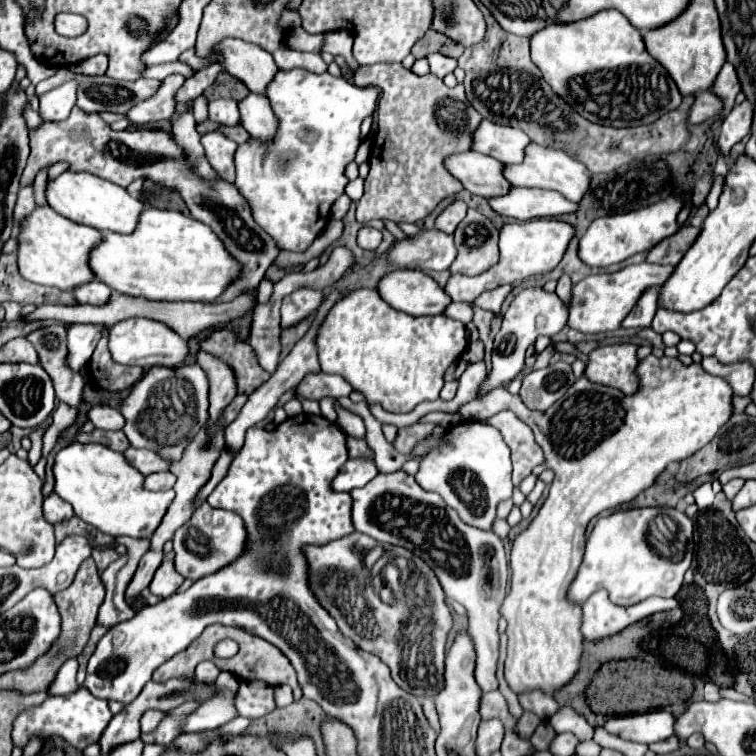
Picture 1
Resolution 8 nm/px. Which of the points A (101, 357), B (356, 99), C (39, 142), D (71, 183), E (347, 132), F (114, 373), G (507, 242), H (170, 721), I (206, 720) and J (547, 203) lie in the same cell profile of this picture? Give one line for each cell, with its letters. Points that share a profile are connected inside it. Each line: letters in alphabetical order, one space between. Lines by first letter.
A F
B E
C
D
G
H
I
J

